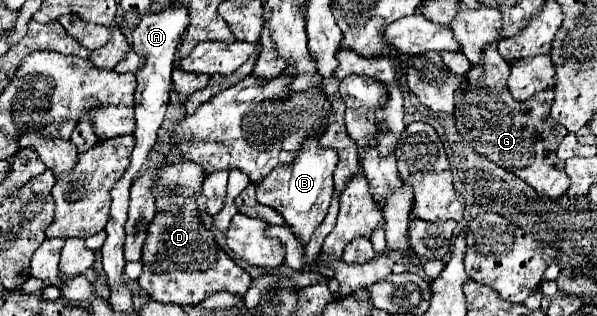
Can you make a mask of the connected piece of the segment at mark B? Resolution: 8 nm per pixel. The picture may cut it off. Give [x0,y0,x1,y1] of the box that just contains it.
[255,127,337,243]

